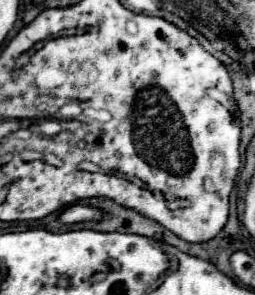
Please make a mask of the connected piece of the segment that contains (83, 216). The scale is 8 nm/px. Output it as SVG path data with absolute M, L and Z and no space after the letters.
M71 205L67 209L63 209L63 213L59 215L59 221L63 223L79 223L79 221L97 221L101 219L99 209L93 209L89 205Z

